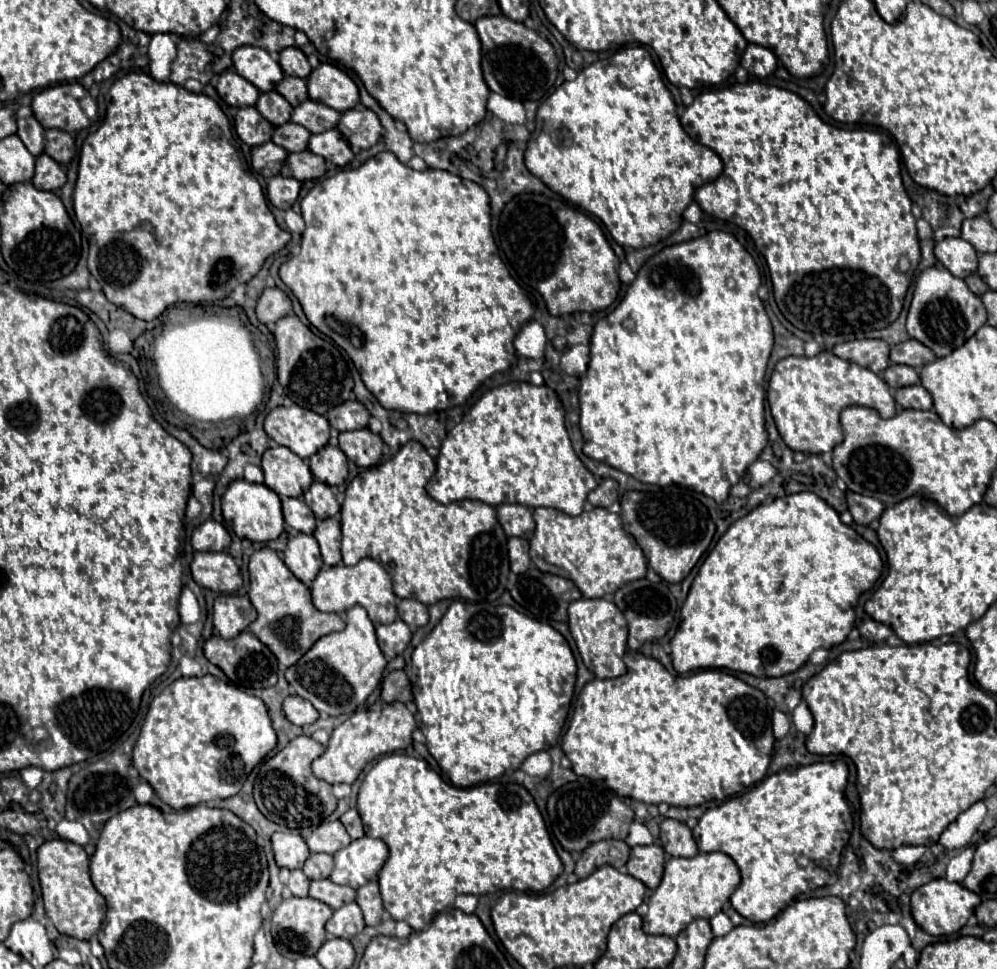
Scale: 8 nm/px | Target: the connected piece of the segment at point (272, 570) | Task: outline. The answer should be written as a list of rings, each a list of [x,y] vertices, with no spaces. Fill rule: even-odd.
[[[263,547],[261,551],[251,555],[249,561],[249,577],[251,589],[249,597],[257,609],[257,619],[249,625],[249,631],[257,635],[257,639],[269,647],[269,651],[277,657],[279,665],[291,667],[295,665],[317,639],[329,635],[333,631],[345,629],[345,621],[337,613],[323,613],[311,603],[311,591],[305,587],[289,567],[279,559],[277,551]]]

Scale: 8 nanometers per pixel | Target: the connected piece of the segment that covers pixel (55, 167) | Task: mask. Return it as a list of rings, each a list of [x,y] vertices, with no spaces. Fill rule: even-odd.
[[[41,153],[37,157],[37,163],[35,163],[35,177],[33,177],[33,185],[37,189],[45,189],[45,191],[57,191],[59,187],[63,187],[67,181],[67,175],[65,175],[65,169],[53,161],[49,155]]]

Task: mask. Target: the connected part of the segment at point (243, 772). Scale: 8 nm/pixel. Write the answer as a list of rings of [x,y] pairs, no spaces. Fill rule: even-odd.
[[[181,677],[165,687],[149,705],[149,713],[141,727],[141,735],[133,749],[133,767],[155,789],[155,793],[173,809],[187,809],[211,799],[237,795],[253,767],[277,745],[265,703],[225,681],[203,677]]]

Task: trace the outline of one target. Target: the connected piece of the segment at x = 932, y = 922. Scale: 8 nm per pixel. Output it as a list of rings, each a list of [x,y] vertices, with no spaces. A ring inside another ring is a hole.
[[[933,879],[929,883],[925,883],[923,887],[919,887],[913,895],[911,895],[911,913],[915,923],[929,935],[951,935],[957,933],[967,919],[973,915],[975,907],[981,903],[979,895],[965,889],[959,883],[951,883],[947,879]]]

